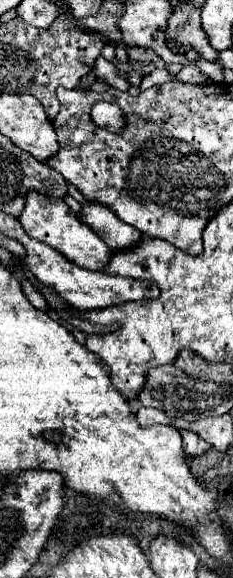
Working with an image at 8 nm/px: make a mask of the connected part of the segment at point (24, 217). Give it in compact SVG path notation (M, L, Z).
M30 191L26 197L24 211L20 213L18 221L22 223L24 231L32 239L50 245L52 249L60 251L68 261L74 261L76 265L80 265L84 269L100 271L102 267L106 267L106 263L110 259L110 247L106 243L102 243L102 239L98 239L98 235L94 235L94 231L90 231L90 227L86 227L86 223L82 223L78 219L78 215L70 215L70 209L68 209L68 205L62 203L62 199L54 199L54 203L52 203L46 195Z

